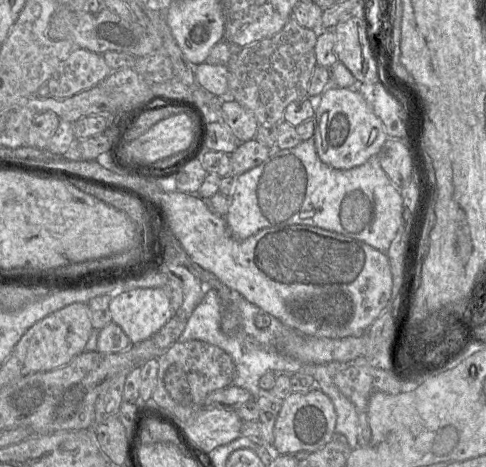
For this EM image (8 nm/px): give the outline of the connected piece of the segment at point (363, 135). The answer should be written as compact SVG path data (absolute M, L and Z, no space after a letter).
M328 87L315 113L314 142L321 161L332 168L348 170L377 156L388 135L383 122L356 88Z

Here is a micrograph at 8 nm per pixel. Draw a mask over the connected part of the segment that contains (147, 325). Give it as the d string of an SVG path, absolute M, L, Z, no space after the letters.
M137 288L123 292L109 303L112 322L128 336L132 344L150 338L172 317L170 301L162 288Z

